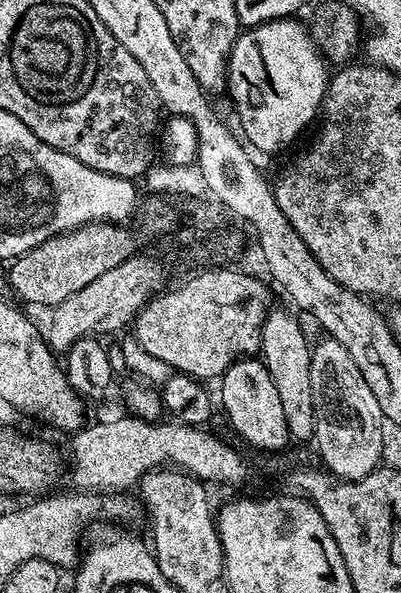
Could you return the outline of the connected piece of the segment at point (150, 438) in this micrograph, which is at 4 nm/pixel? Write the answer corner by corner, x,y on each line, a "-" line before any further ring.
123,416
117,421
89,424
71,434
72,481
77,490
99,491
104,495
128,491
147,473
161,467
175,467
205,483
221,481
224,485
240,485
248,477
243,455
231,449
223,436
217,436
207,428
181,423
167,425
164,419
153,423
141,417

